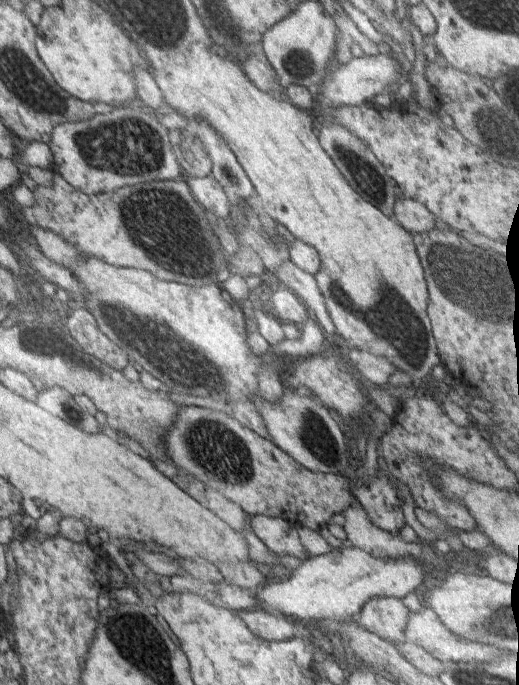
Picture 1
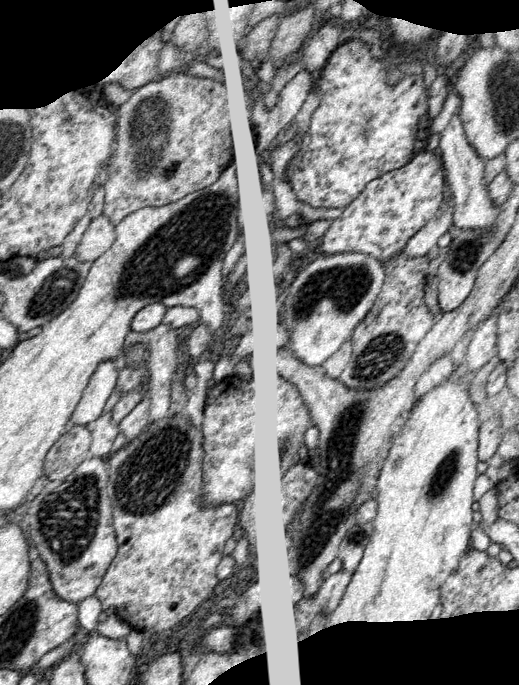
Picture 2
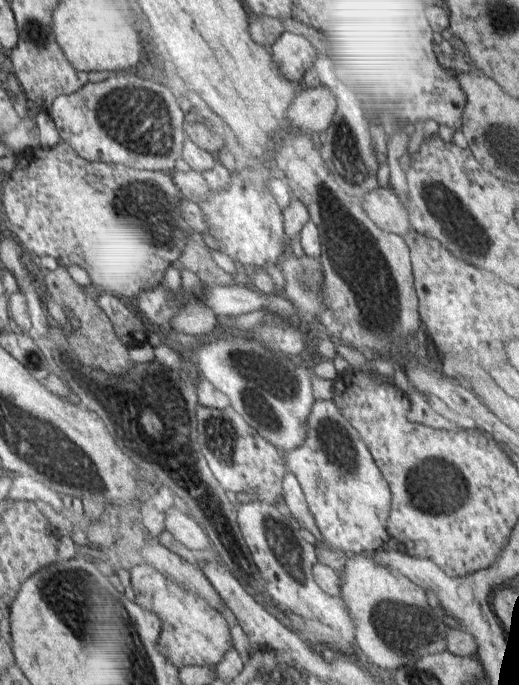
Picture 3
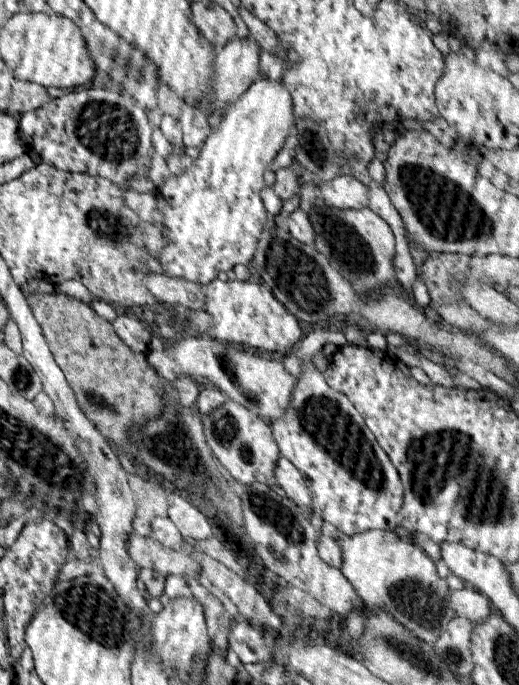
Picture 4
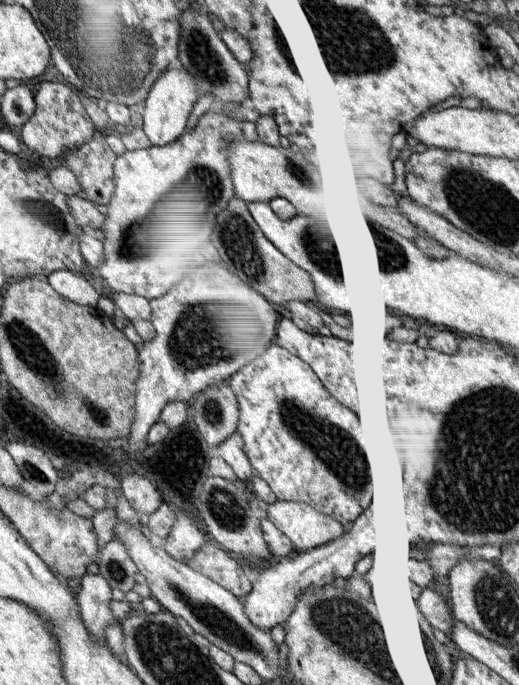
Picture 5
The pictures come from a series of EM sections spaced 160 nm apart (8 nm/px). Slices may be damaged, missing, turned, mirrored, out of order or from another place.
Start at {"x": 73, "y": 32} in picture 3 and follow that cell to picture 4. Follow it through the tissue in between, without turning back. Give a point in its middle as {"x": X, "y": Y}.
{"x": 47, "y": 49}

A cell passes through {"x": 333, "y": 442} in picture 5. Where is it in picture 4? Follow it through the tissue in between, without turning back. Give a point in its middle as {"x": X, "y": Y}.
{"x": 353, "y": 483}

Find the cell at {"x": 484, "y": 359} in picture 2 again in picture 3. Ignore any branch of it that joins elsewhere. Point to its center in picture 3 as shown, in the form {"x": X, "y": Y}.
{"x": 186, "y": 529}

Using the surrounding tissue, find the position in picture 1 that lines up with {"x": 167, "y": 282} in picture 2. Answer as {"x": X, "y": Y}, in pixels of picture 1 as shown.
{"x": 335, "y": 272}

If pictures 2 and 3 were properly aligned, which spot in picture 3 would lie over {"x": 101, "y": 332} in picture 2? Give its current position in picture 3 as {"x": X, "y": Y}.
{"x": 313, "y": 202}

